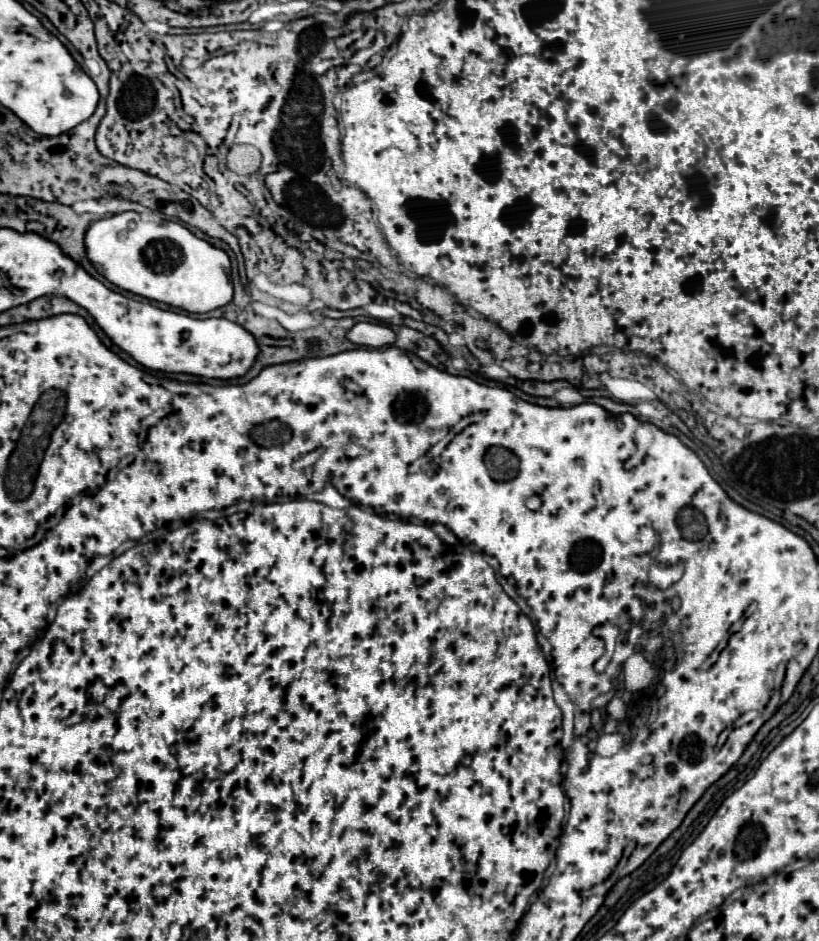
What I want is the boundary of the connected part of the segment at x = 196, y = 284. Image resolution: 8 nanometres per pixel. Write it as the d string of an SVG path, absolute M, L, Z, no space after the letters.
M135 211L111 215L89 225L85 251L91 265L119 289L189 313L209 313L233 299L233 285L227 275L229 257L175 221L155 225L141 221Z

